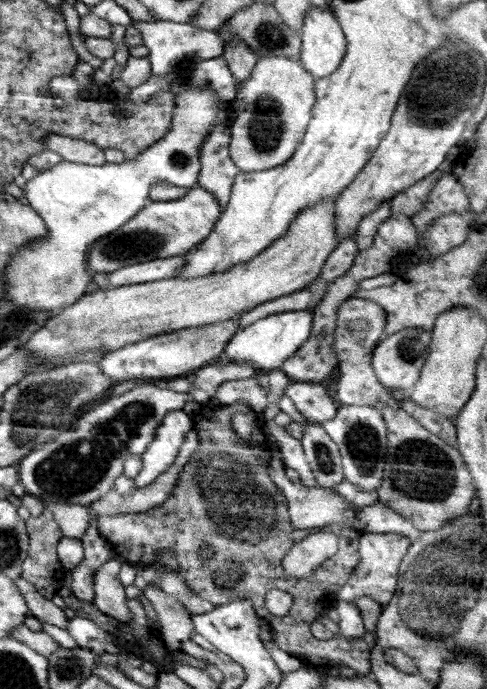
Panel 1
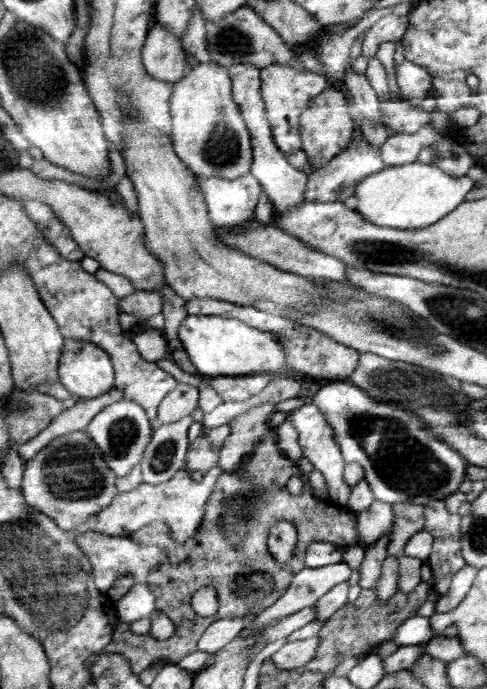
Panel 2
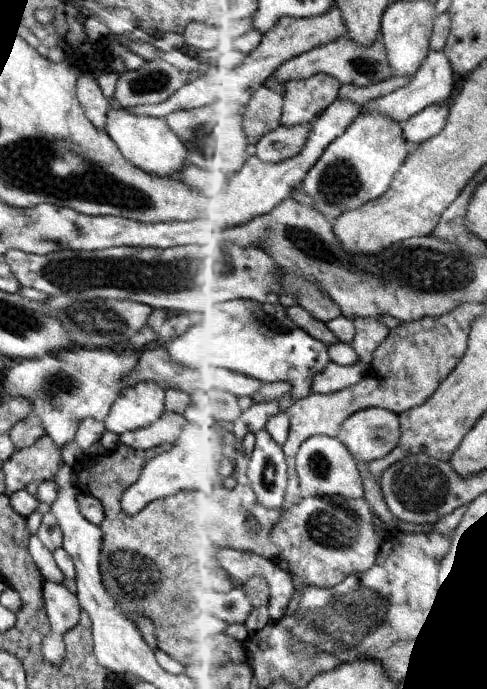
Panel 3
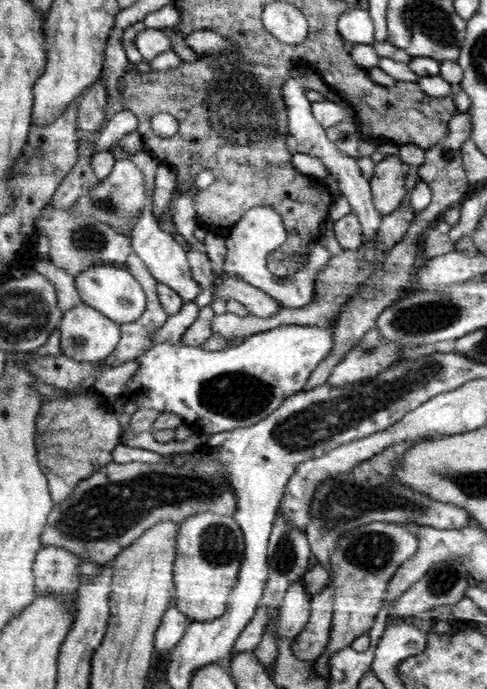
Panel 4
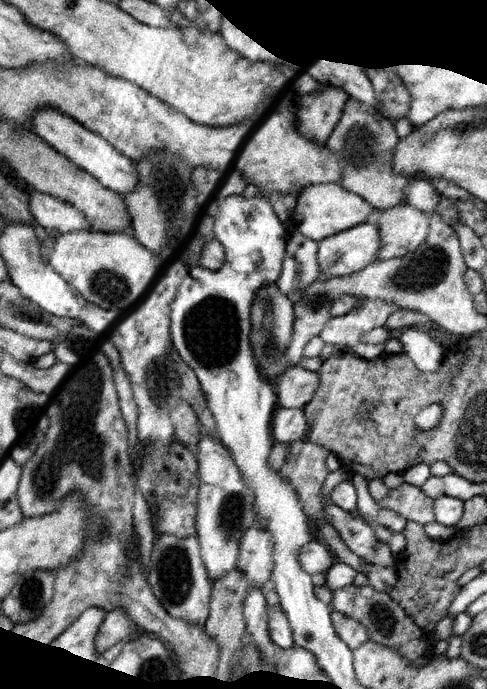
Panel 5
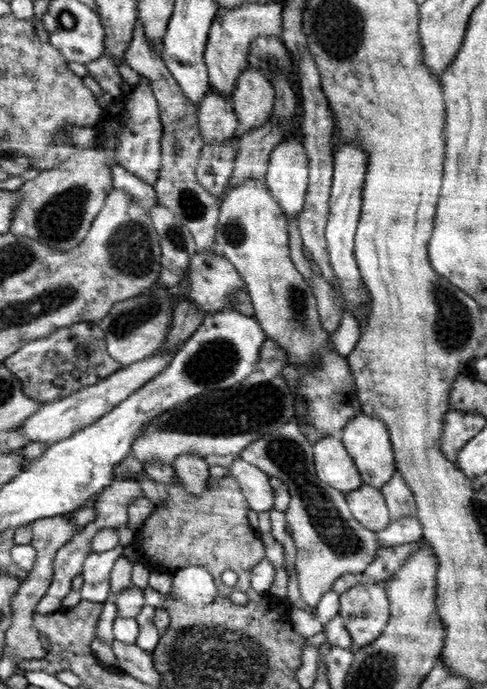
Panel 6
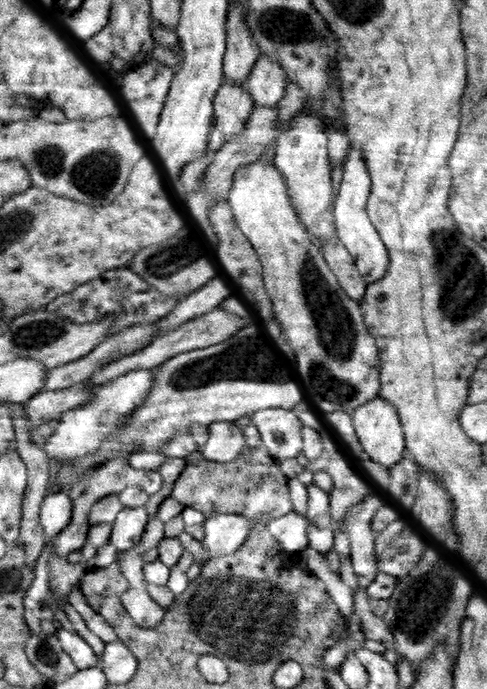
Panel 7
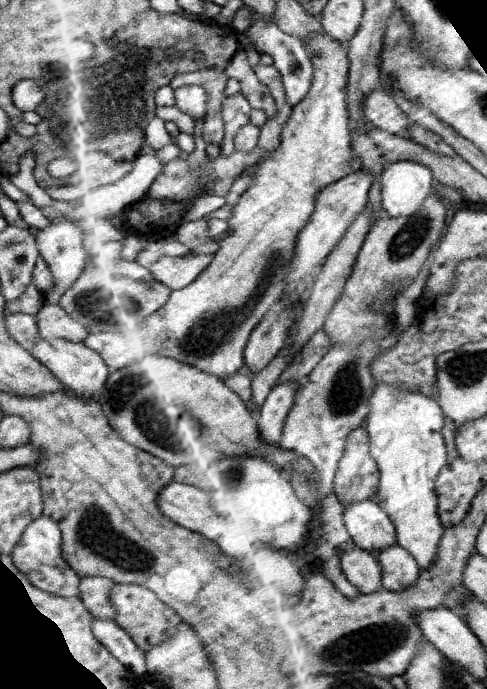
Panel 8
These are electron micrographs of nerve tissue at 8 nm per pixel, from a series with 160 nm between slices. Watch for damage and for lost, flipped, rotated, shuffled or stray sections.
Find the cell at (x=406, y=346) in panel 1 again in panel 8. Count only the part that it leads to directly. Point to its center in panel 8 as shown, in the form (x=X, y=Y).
(x=83, y=372)

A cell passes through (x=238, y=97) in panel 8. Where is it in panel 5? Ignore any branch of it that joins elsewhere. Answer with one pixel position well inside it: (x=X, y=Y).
(x=373, y=514)

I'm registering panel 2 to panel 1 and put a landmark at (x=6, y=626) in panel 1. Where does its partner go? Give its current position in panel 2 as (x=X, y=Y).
(x=480, y=626)

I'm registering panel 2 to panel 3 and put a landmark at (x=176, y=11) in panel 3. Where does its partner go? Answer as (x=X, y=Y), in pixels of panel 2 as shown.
(x=445, y=64)

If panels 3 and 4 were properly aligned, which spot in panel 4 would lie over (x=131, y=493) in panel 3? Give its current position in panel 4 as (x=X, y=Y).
(x=281, y=197)

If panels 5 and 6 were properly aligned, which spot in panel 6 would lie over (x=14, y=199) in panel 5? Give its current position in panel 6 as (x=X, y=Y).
(x=288, y=111)

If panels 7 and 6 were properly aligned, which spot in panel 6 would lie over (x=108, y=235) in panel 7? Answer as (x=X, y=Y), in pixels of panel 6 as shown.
(x=71, y=287)

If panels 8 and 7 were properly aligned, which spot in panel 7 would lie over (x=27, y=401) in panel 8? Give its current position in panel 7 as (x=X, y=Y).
(x=436, y=441)

